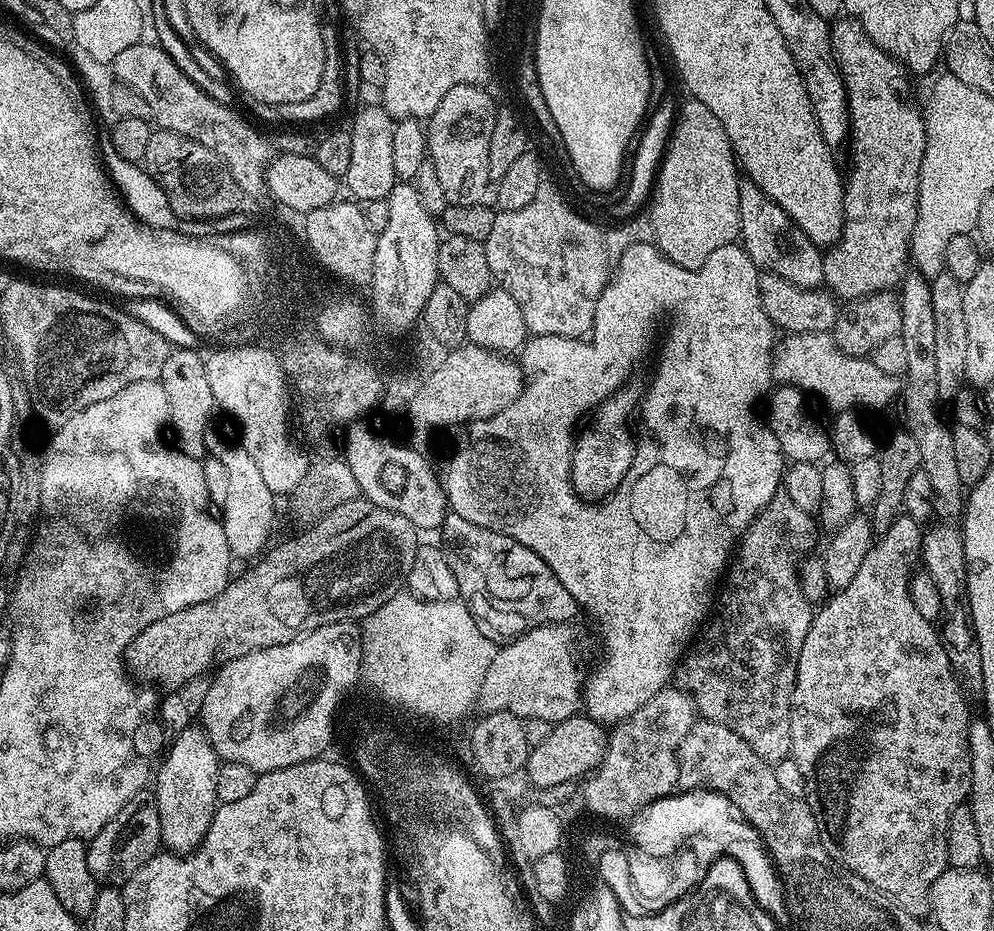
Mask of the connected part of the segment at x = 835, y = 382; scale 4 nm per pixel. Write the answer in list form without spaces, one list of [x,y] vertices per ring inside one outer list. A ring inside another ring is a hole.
[[[826,332],[785,335],[772,357],[772,374],[780,384],[789,384],[825,400],[832,410],[884,408],[902,392],[901,377],[886,374],[886,370],[878,370],[878,366],[874,366],[868,356],[846,354],[836,345],[835,335]]]

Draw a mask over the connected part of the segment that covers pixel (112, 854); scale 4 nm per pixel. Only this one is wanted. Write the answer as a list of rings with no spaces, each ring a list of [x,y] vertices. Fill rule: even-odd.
[[[145,790],[134,794],[98,834],[87,841],[88,853],[86,862],[90,866],[90,874],[104,886],[123,886],[127,884],[150,858],[161,851],[162,818],[158,818],[158,802],[151,791]]]

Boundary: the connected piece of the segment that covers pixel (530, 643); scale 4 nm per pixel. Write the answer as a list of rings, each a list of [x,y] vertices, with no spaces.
[[[549,622],[497,647],[494,662],[490,662],[490,670],[486,670],[486,678],[482,681],[478,708],[481,713],[509,712],[521,718],[546,718],[546,722],[557,724],[581,711],[585,680],[585,673],[580,673],[580,660],[576,657],[575,630],[568,622]]]

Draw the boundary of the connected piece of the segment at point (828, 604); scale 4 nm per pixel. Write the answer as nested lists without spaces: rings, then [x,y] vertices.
[[[907,514],[896,516],[889,528],[873,543],[866,558],[862,558],[862,566],[858,566],[858,574],[850,578],[850,586],[833,591],[828,599],[815,609],[812,625],[806,634],[806,642],[802,642],[802,654],[798,654],[798,674],[790,710],[790,759],[798,762],[798,770],[802,770],[802,778],[806,778],[804,796],[816,819],[816,829],[820,831],[820,841],[822,846],[826,846],[829,861],[839,862],[857,881],[909,910],[916,910],[923,900],[925,903],[931,897],[934,882],[950,866],[946,846],[950,814],[954,814],[956,807],[969,799],[972,790],[972,758],[968,745],[970,715],[968,716],[966,702],[968,700],[951,670],[937,625],[932,620],[922,618],[922,613],[918,606],[914,606],[908,589],[908,581],[914,571],[912,563],[917,563],[920,543],[923,541],[921,521]]]

